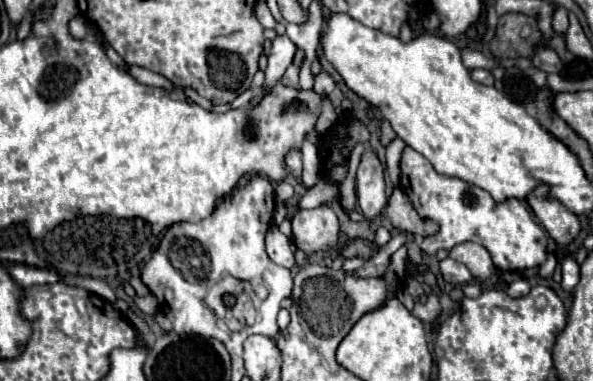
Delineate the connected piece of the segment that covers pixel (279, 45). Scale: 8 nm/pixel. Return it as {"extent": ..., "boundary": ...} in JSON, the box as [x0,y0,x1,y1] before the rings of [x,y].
{"extent":[251,37,297,105],"boundary":[[[275,37],[273,47],[271,47],[271,55],[267,59],[267,69],[265,69],[265,83],[261,87],[261,91],[251,99],[251,105],[257,105],[271,89],[273,85],[283,77],[285,69],[291,65],[293,57],[295,57],[297,47],[293,45],[293,41],[289,37]]]}

